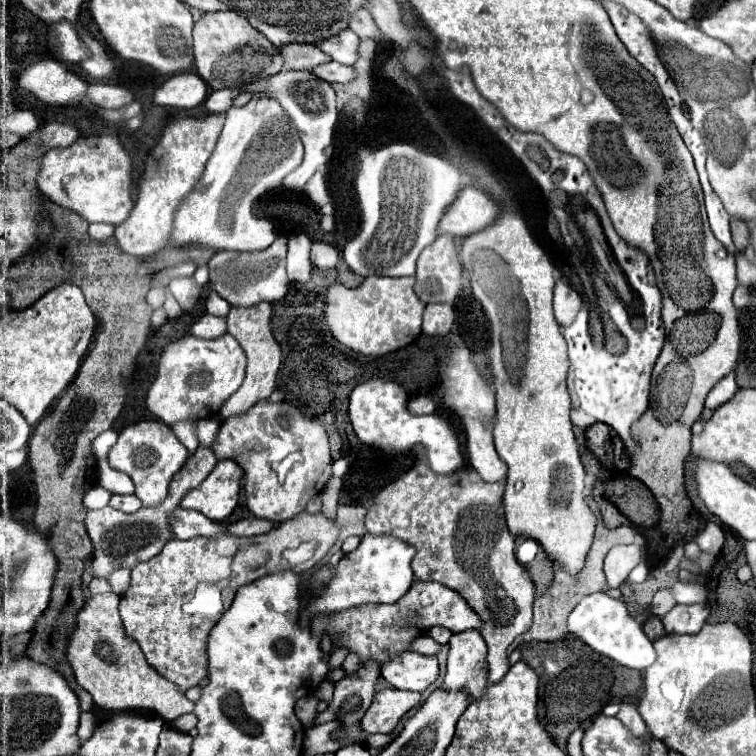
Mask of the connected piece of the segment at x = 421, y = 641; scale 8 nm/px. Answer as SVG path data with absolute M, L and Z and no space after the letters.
M418 636L418 638L414 640L412 650L414 650L414 652L418 652L418 654L436 656L436 654L442 650L442 644L434 642L434 640L432 640L432 638L428 638L428 636Z

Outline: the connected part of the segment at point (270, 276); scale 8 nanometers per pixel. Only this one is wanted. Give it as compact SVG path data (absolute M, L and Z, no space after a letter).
M278 236L266 250L256 252L216 252L210 262L210 284L230 306L254 306L256 302L278 302L288 292L286 276L286 236Z

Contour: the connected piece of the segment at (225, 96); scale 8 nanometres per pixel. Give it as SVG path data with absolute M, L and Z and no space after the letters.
M218 90L212 92L206 100L204 100L204 108L208 112L226 112L232 106L232 98L238 94L240 90Z

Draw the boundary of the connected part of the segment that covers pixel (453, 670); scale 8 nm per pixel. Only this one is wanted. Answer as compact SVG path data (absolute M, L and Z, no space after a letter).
M470 630L452 634L444 676L444 688L450 692L466 690L472 698L478 698L486 690L488 664L486 664L486 642L480 632Z

